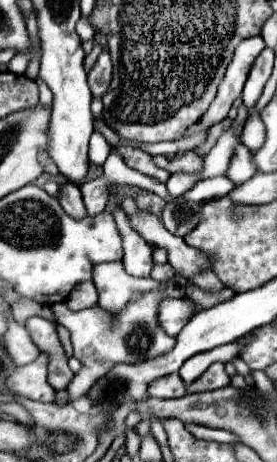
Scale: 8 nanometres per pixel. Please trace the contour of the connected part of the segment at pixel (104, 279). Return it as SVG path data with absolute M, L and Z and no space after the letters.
M102 263L94 267L94 285L98 289L98 305L112 317L130 303L132 291L152 291L162 287L156 279L138 279L124 271L122 263Z

